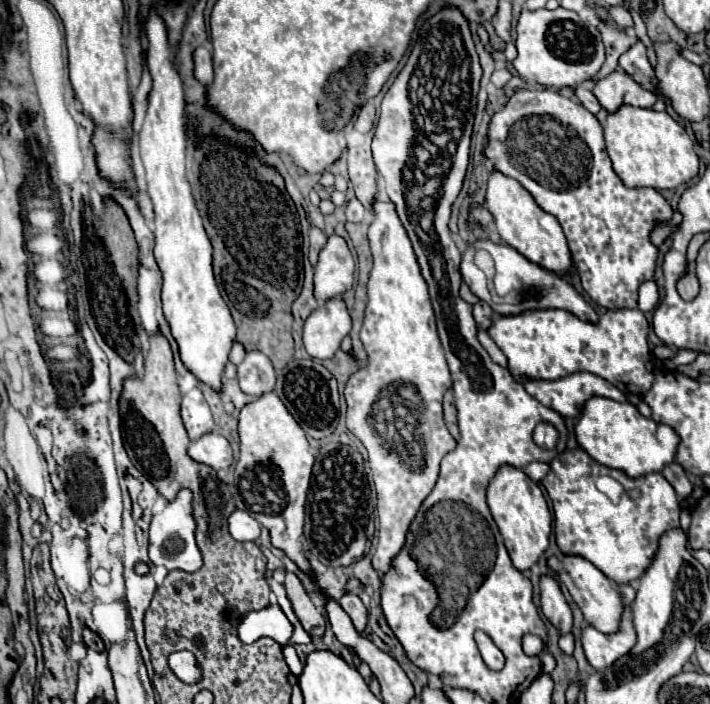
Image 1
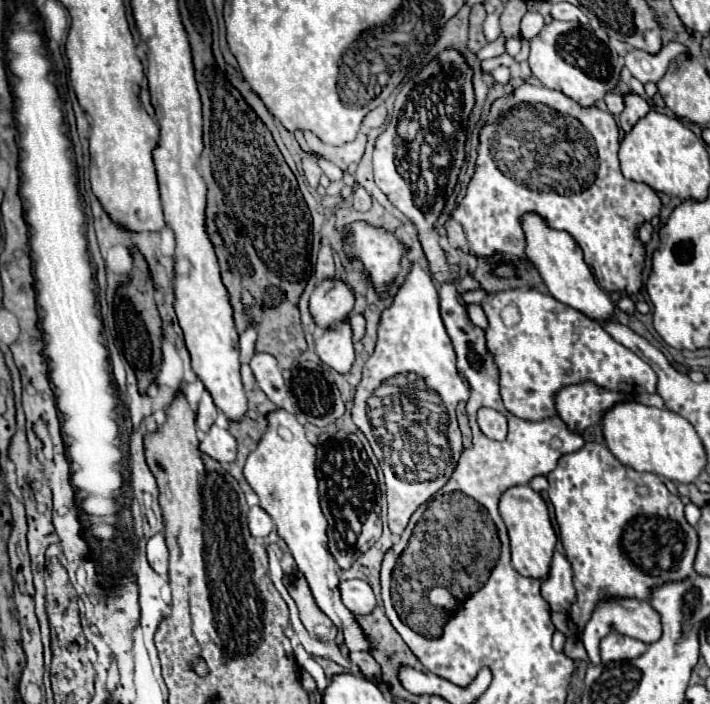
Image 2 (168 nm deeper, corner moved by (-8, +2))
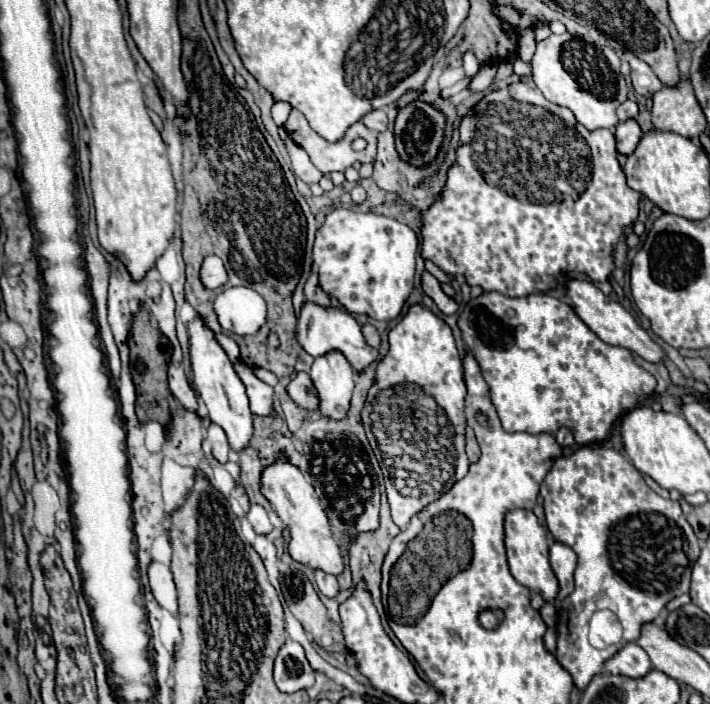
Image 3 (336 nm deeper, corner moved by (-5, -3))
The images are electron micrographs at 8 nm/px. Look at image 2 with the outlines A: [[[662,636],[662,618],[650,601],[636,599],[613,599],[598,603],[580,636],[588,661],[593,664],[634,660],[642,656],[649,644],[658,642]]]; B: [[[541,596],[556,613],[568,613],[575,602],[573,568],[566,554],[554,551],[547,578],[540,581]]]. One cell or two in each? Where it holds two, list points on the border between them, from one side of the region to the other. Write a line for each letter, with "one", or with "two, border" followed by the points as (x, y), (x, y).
A: two, border (647, 645), (624, 633), (616, 630), (611, 631), (600, 640), (600, 662)
B: one

